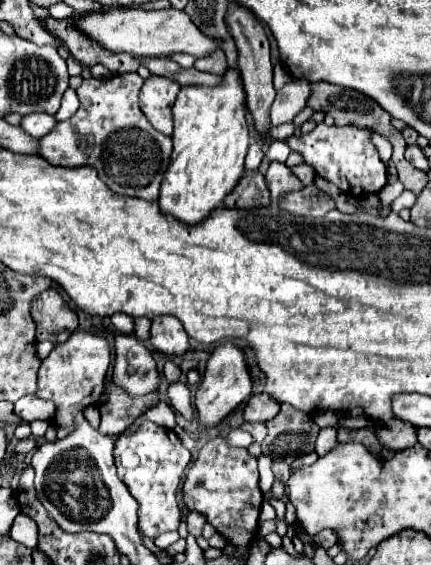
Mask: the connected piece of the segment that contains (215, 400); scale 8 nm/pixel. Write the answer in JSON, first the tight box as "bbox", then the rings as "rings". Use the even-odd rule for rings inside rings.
{"bbox":[195,342,253,428],"rings":[[[225,342],[217,346],[207,362],[205,376],[195,396],[195,406],[197,406],[201,426],[205,428],[217,426],[229,412],[233,412],[243,400],[251,396],[251,386],[253,386],[253,380],[249,374],[249,366],[245,362],[245,352],[239,346],[235,346],[233,342]]]}

